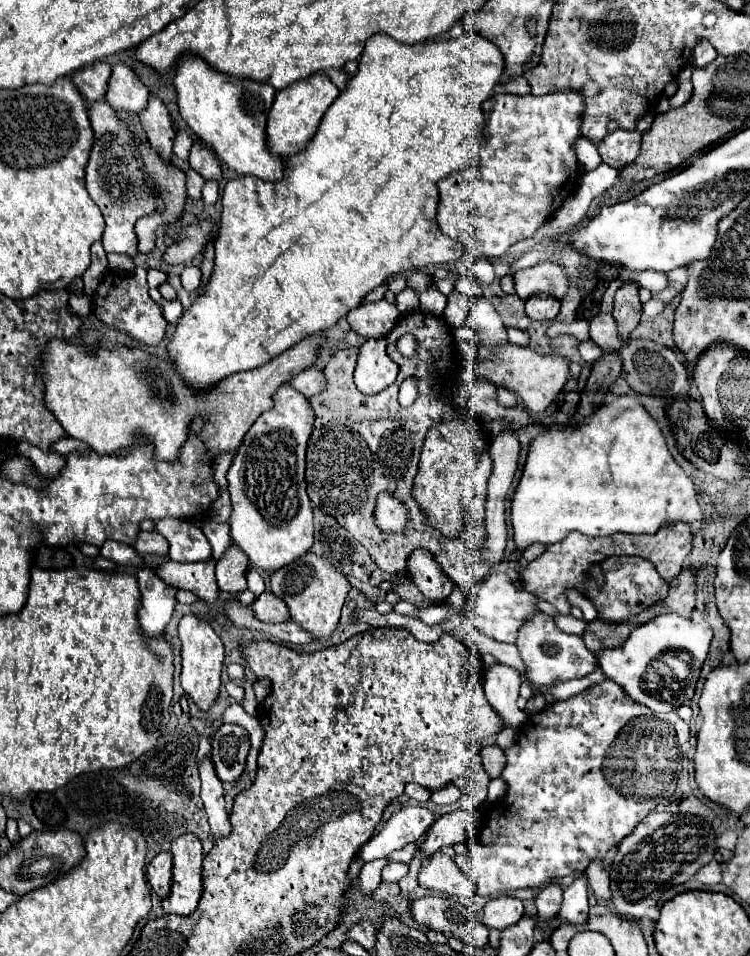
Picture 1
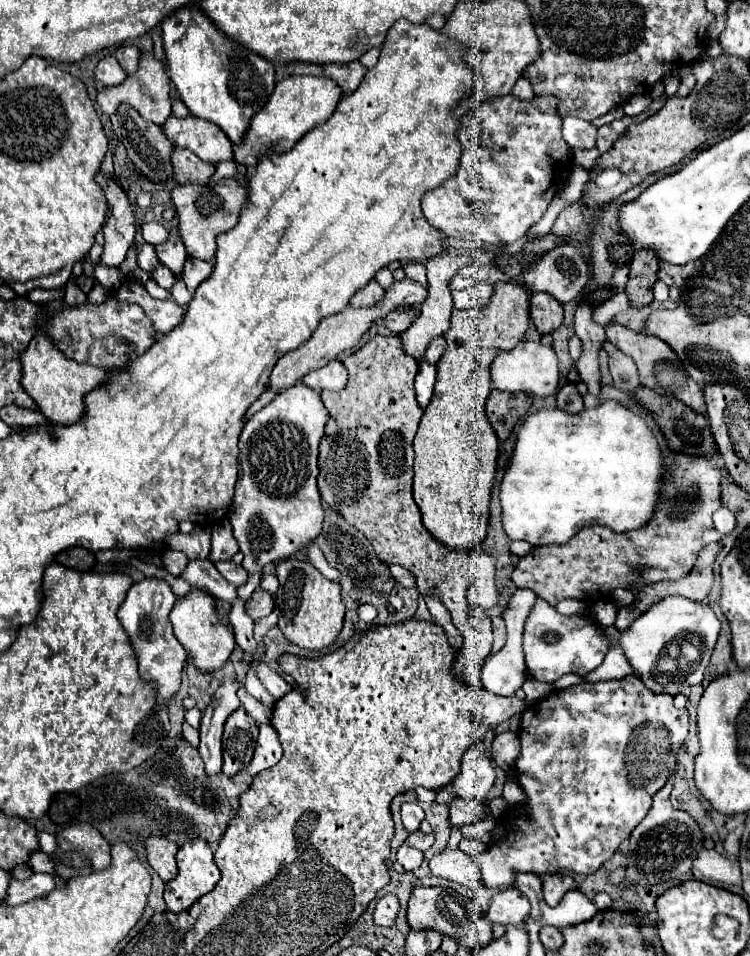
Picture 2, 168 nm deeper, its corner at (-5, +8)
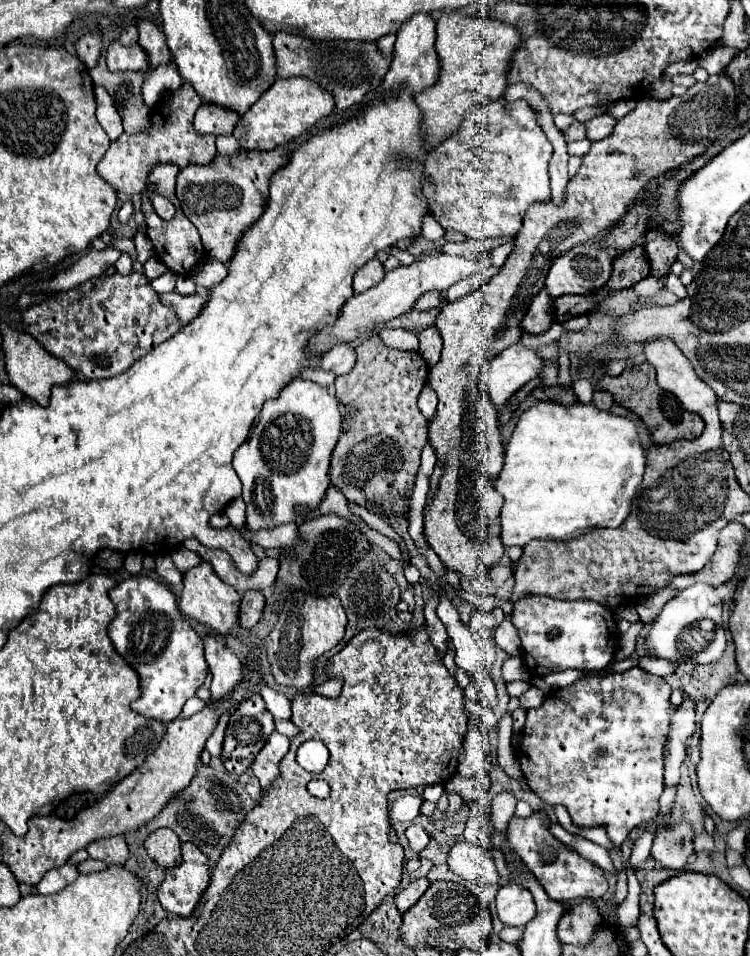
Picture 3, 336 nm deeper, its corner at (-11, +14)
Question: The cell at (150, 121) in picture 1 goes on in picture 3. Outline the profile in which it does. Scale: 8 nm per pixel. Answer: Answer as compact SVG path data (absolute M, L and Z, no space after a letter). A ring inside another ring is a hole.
M140 20L138 22L138 34L140 34L138 44L150 56L150 68L156 68L158 64L170 62L170 50L166 46L164 34L162 34L162 30L154 22Z

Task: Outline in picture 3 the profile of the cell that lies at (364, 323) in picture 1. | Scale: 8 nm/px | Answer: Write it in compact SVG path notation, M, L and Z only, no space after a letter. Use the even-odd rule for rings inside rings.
M370 260L366 266L362 266L356 274L354 274L354 292L360 294L372 286L376 286L382 278L384 278L384 266L380 264L380 260Z

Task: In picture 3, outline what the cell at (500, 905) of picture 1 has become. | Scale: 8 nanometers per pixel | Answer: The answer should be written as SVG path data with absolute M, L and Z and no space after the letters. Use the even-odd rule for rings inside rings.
M514 881L500 887L495 903L498 918L506 926L524 926L536 916L531 892Z

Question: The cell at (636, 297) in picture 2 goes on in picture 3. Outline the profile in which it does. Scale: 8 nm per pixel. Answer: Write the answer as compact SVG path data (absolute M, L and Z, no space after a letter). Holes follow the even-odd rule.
M654 228L646 234L646 256L652 266L652 276L666 276L678 256L678 246L672 234L662 228Z

